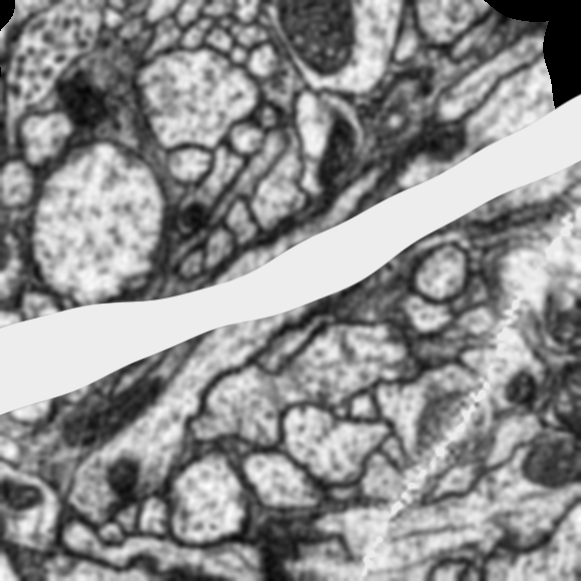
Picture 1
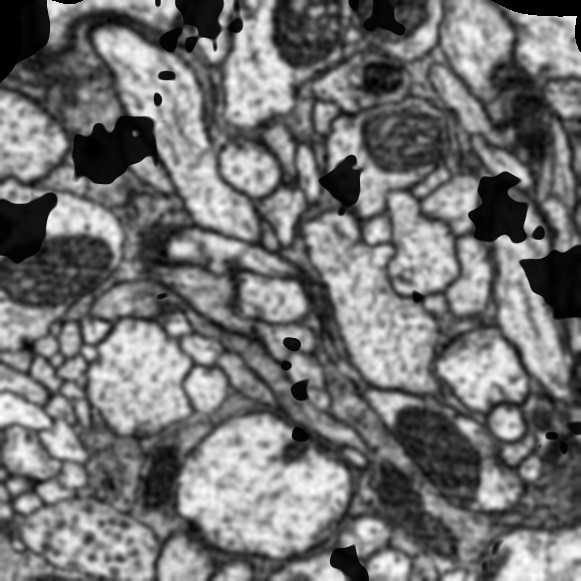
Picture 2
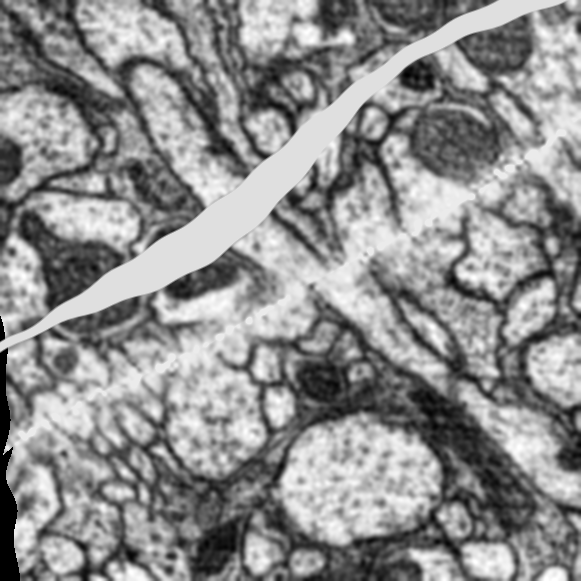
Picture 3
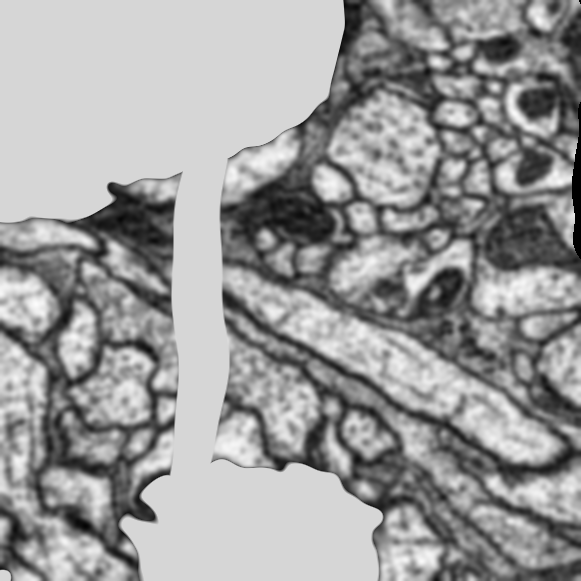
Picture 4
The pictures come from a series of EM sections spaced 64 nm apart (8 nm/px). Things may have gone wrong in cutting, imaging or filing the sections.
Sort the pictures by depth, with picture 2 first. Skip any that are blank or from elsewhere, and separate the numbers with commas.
2, 1, 3, 4

